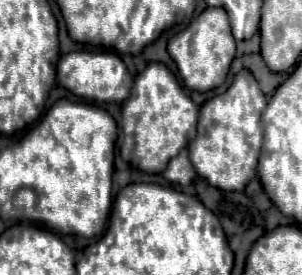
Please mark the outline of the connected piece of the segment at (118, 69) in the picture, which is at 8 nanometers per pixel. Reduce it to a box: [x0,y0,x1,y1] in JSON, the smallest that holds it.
[58,51,132,103]

